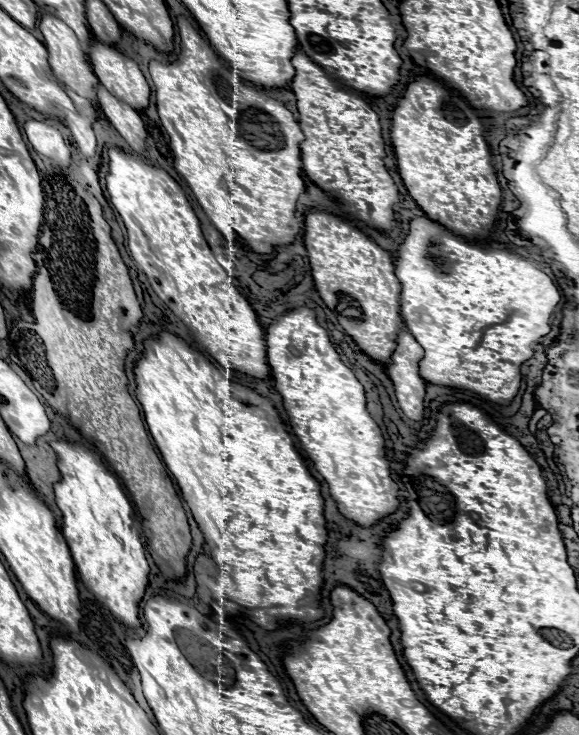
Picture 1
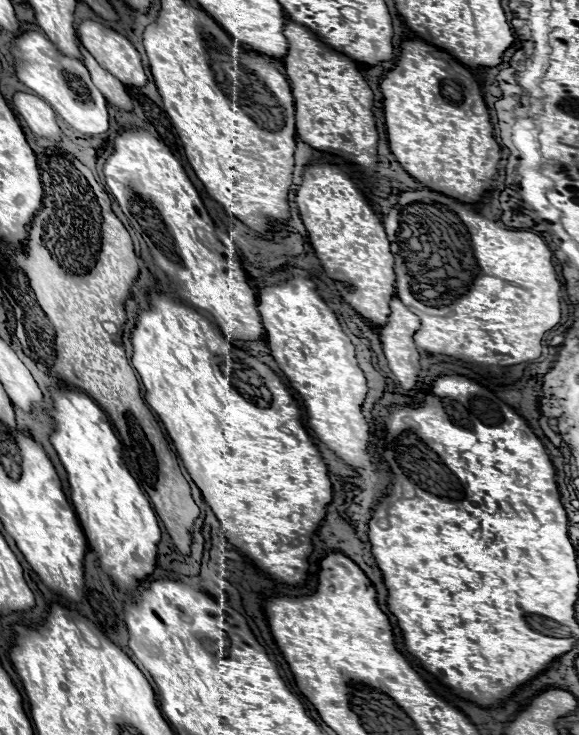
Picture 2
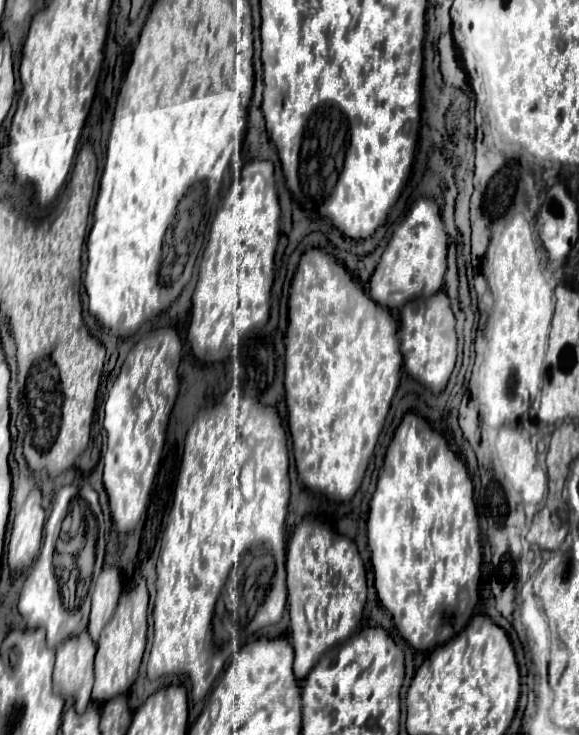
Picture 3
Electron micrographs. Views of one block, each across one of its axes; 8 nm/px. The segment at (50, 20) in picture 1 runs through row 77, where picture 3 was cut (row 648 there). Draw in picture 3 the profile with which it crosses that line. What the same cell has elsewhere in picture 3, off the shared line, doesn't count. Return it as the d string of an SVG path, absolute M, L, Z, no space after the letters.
M88 632L70 636L62 640L56 648L54 664L54 686L58 694L72 696L76 712L84 712L90 702L92 692L92 664L94 664L96 644L90 640Z

